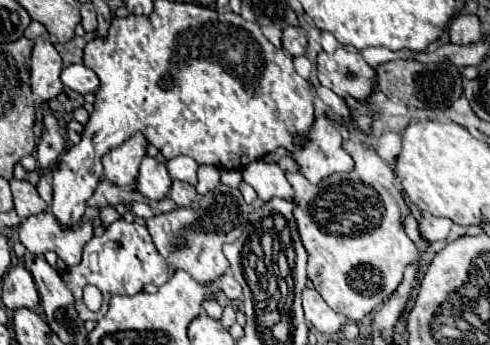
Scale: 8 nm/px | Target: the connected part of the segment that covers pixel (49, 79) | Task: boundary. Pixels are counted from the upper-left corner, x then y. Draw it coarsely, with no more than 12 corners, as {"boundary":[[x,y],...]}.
{"boundary":[[48,40],[32,50],[30,86],[44,102],[64,90],[62,58]]}

